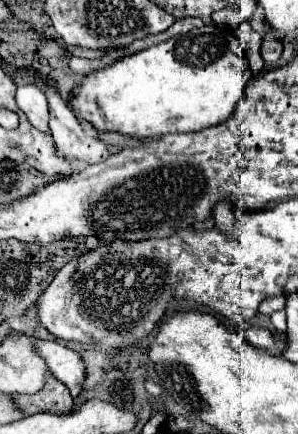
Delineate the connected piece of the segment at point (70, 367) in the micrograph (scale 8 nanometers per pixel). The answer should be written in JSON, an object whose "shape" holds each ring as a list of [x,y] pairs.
{"shape":[[[32,338],[32,348],[44,358],[48,370],[68,386],[72,398],[78,398],[84,374],[84,366],[78,354],[58,342],[42,338]]]}

